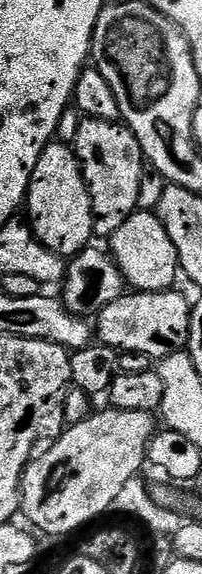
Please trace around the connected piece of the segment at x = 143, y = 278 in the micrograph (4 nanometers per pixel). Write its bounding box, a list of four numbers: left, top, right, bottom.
[111,211,179,292]

